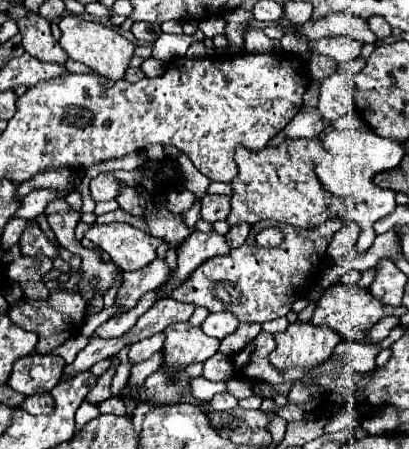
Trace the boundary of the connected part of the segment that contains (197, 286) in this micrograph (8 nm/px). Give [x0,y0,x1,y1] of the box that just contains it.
[171,217,347,323]

